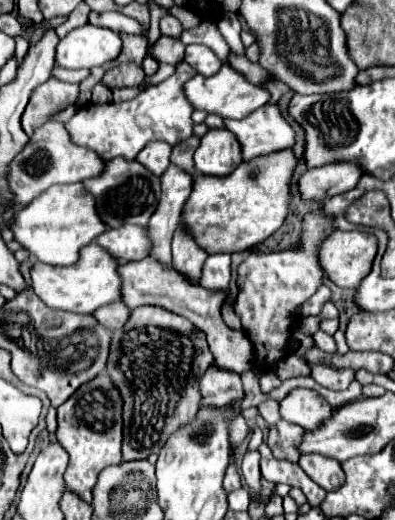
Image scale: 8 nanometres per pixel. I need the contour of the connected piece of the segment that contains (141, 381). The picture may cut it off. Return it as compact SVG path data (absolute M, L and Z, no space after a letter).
M138 307L130 311L130 319L126 321L126 325L112 333L110 355L106 363L106 371L114 385L118 385L124 401L124 461L146 459L150 453L160 451L174 429L192 421L202 401L202 395L198 393L198 381L208 363L212 363L212 355L206 343L206 335L198 331L190 321L162 307Z

